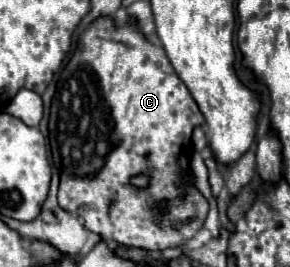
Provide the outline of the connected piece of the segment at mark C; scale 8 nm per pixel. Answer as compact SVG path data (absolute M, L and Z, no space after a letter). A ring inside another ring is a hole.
M111 16L95 20L95 24L91 24L91 28L85 28L79 36L71 60L59 74L57 90L51 102L49 144L53 162L61 170L59 206L71 214L85 218L87 228L97 232L99 236L117 240L131 248L163 250L189 242L203 228L203 220L207 216L207 200L195 188L189 188L187 200L179 200L177 178L179 172L189 166L193 154L191 134L197 126L203 124L205 118L197 102L173 70L165 50L161 46L155 46L141 32L135 18L129 18L125 24L117 24ZM139 172L151 176L151 186L145 192L139 192L129 184L129 178ZM159 200L171 202L165 216L151 210Z

